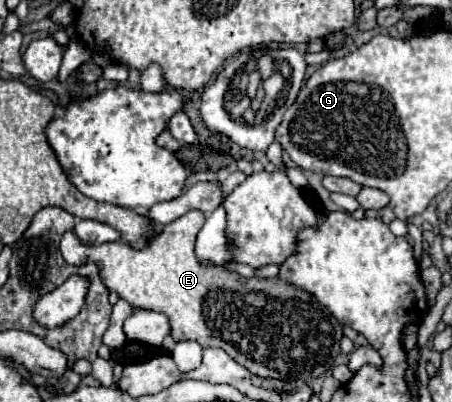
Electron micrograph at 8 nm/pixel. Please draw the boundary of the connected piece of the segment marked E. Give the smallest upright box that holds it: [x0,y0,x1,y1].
[60,211,342,381]

